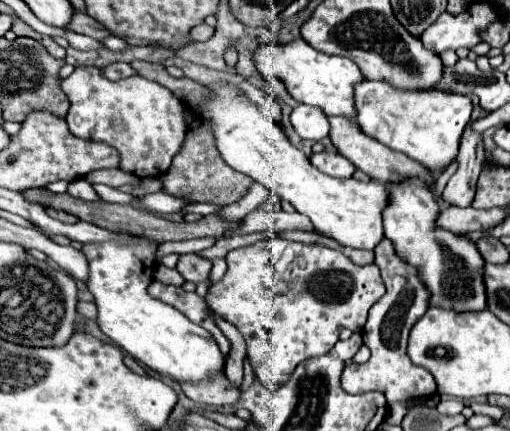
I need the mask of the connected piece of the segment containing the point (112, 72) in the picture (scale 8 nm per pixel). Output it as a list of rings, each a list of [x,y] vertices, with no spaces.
[[[112,63],[108,67],[102,69],[104,75],[110,79],[110,81],[118,81],[118,79],[124,79],[124,77],[134,77],[138,75],[136,69],[132,69],[128,63]]]

